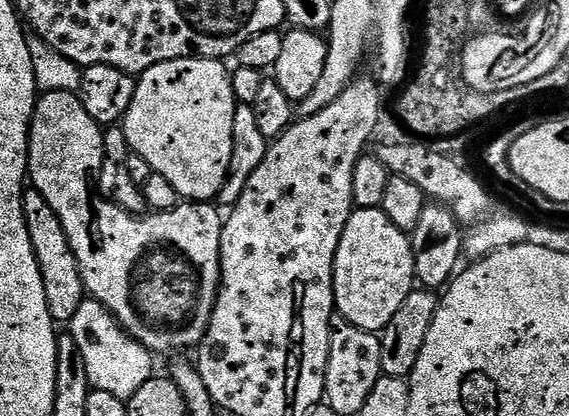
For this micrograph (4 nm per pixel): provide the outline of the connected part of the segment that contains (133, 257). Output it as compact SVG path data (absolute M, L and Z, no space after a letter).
M67 91L41 93L40 96L38 96L37 106L33 112L33 122L29 125L28 180L31 182L32 188L38 189L43 195L43 199L47 199L47 203L51 203L51 211L55 211L55 215L59 215L59 223L63 223L63 231L71 243L71 251L77 257L86 294L88 294L92 300L103 303L103 307L107 307L107 311L111 311L111 315L129 332L129 336L134 337L143 347L147 347L150 353L154 355L160 355L160 353L181 355L186 352L184 349L196 350L201 342L205 340L205 333L209 329L211 317L217 303L217 296L221 290L222 214L217 214L216 211L212 209L214 206L209 203L182 203L166 213L153 211L148 215L134 215L123 211L114 201L101 196L98 182L95 180L101 172L103 159L105 158L105 148L103 147L104 138L105 135L102 126L97 125L95 119L91 119L91 115L87 115L87 107L83 107L83 103L78 94L68 93Z

